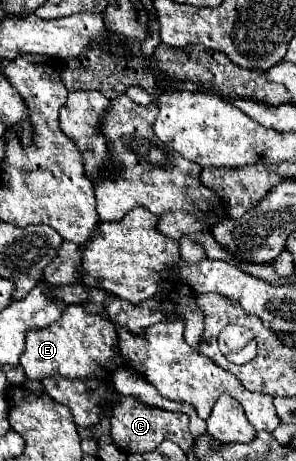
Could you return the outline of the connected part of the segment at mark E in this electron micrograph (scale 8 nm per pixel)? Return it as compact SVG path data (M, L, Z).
M67 306L61 320L45 330L27 334L27 346L21 354L21 366L29 380L45 380L63 376L71 380L103 378L117 370L117 332L115 326L101 316L89 316L81 306Z

